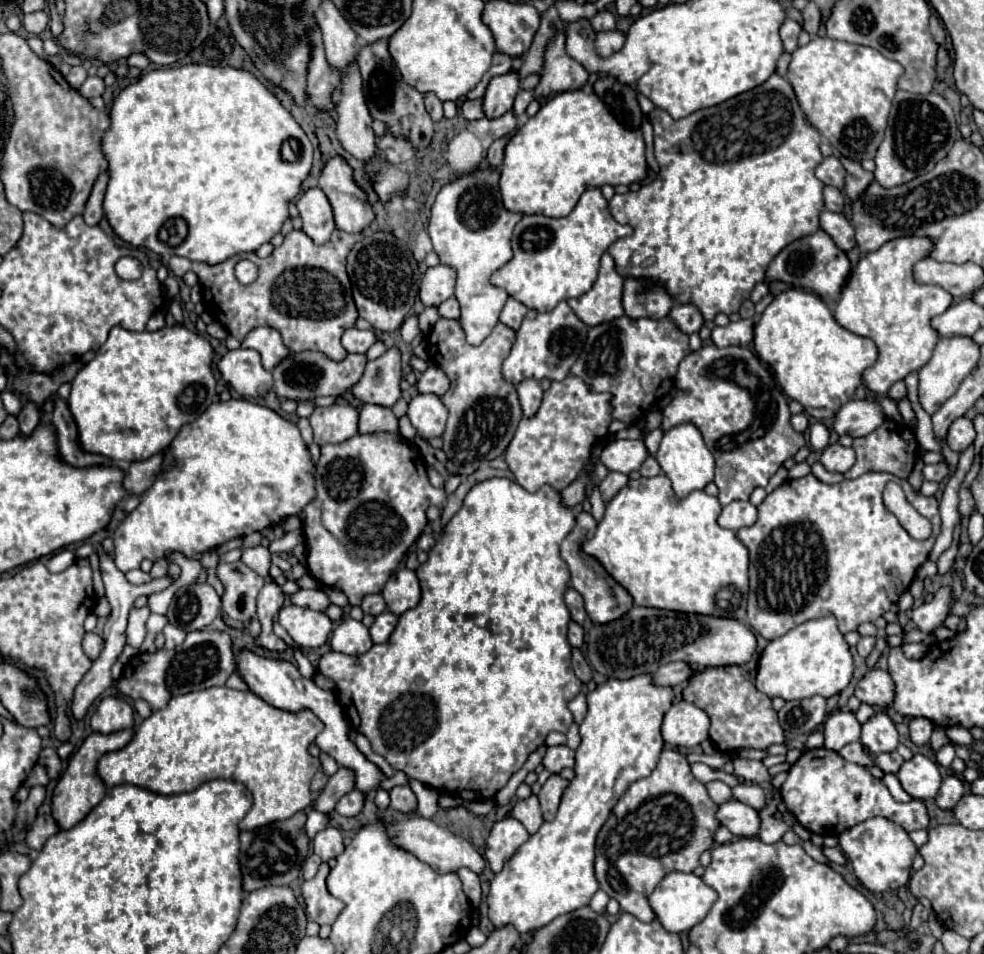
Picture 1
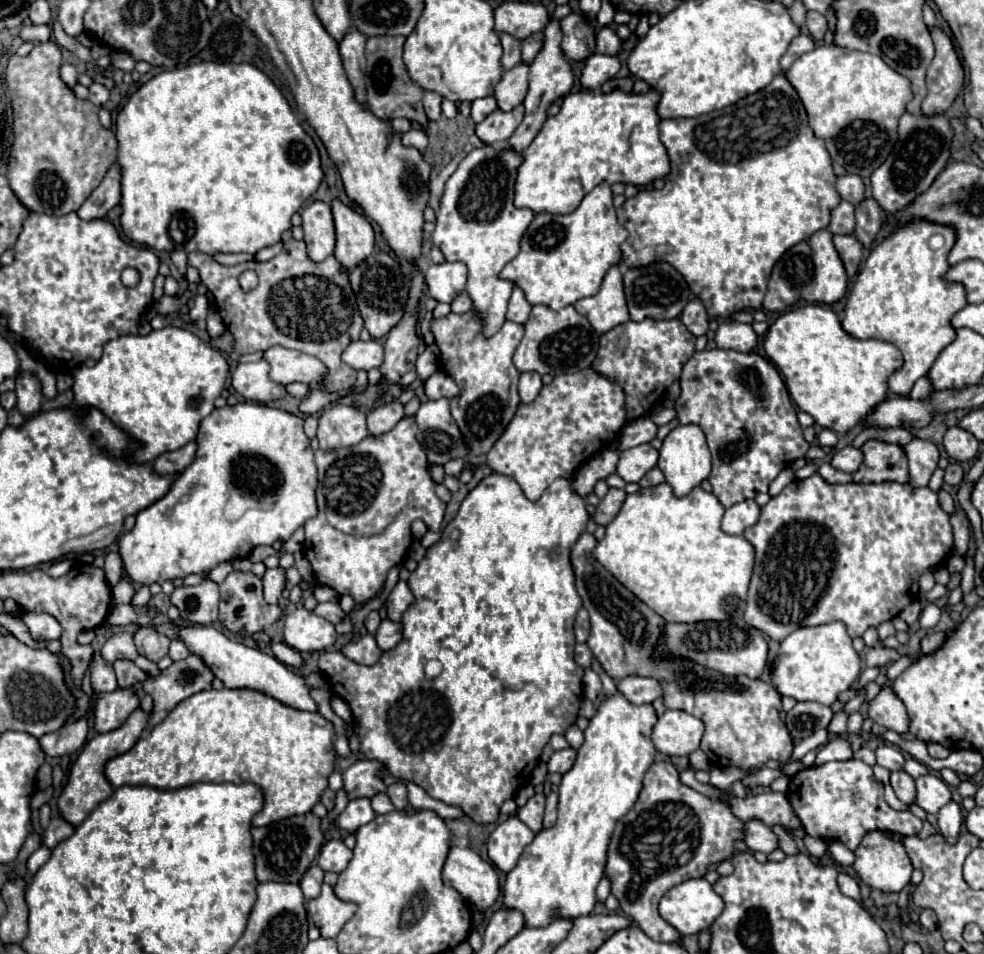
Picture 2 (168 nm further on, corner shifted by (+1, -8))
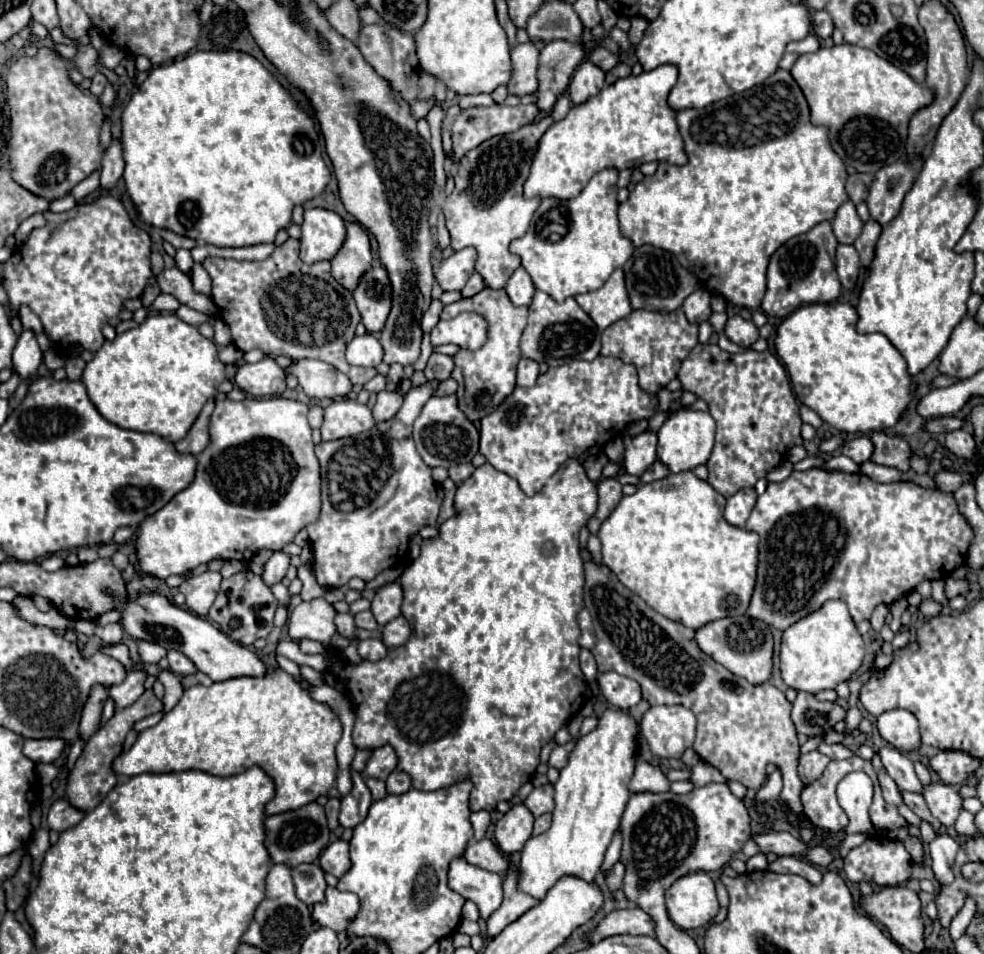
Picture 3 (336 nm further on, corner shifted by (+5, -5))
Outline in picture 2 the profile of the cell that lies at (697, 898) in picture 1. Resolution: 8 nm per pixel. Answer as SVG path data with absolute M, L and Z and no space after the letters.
M687 879L671 887L659 903L661 917L681 935L705 931L723 911L723 899L705 879Z

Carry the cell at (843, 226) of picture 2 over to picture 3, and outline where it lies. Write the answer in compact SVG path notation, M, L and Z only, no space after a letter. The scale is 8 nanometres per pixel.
M845 202L843 206L839 206L831 224L833 224L833 232L839 240L839 244L853 244L863 230L863 222L857 216L853 202Z

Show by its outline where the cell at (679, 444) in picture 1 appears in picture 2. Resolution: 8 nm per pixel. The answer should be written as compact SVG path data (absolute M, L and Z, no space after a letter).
M679 425L679 427L675 427L663 441L657 467L665 473L665 479L673 487L673 493L677 497L685 497L687 493L691 493L691 489L699 487L711 473L711 453L707 449L705 435L703 435L701 427L699 425Z

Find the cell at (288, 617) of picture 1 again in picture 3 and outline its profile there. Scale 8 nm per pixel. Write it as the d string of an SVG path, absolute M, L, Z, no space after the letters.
M315 598L309 602L299 602L291 614L289 614L289 624L287 632L293 640L317 640L321 644L327 644L335 630L335 608L329 604L325 598Z

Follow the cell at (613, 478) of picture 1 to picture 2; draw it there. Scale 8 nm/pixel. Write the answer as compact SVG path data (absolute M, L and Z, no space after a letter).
M611 487L611 489L607 491L607 495L601 499L601 503L597 505L597 513L595 513L595 517L593 517L595 523L599 523L599 525L609 525L609 523L613 521L613 517L619 513L619 509L621 509L625 497L627 497L627 493L625 493L623 489Z

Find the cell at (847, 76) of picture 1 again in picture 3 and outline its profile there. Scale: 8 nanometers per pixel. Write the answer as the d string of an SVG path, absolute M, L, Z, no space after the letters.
M851 44L803 54L797 58L791 74L809 102L811 122L827 126L831 130L831 146L841 160L867 174L875 174L901 158L911 116L933 102L933 90L879 58L873 50Z

